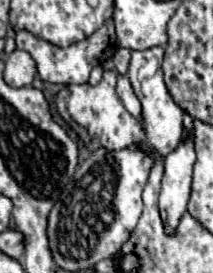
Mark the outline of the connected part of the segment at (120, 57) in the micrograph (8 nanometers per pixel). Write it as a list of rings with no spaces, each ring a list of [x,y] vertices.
[[[118,48],[112,60],[114,60],[114,64],[116,64],[118,74],[126,74],[126,70],[128,70],[128,62],[130,62],[130,52],[128,52],[126,48]]]

